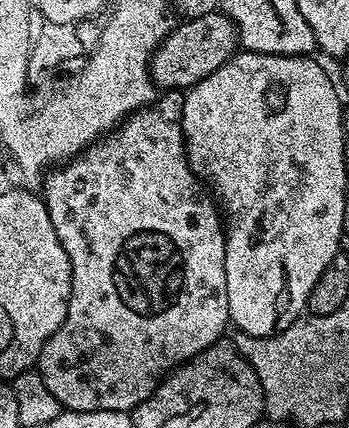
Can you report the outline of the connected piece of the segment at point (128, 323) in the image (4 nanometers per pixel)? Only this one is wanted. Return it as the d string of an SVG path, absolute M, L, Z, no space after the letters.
M177 90L160 93L151 105L143 106L127 115L113 132L92 142L66 164L52 169L42 179L44 182L41 197L47 203L49 220L53 220L57 240L61 240L61 248L65 248L65 256L69 256L71 265L71 295L67 315L61 328L57 328L57 332L53 332L51 339L41 348L37 363L37 373L45 380L45 388L49 388L53 396L57 396L60 407L68 410L134 411L135 407L156 390L164 376L205 348L209 348L214 342L220 341L224 337L223 329L229 326L229 319L223 314L223 298L227 295L225 226L204 183L195 177L187 163L187 144L183 140L183 100L184 95Z

